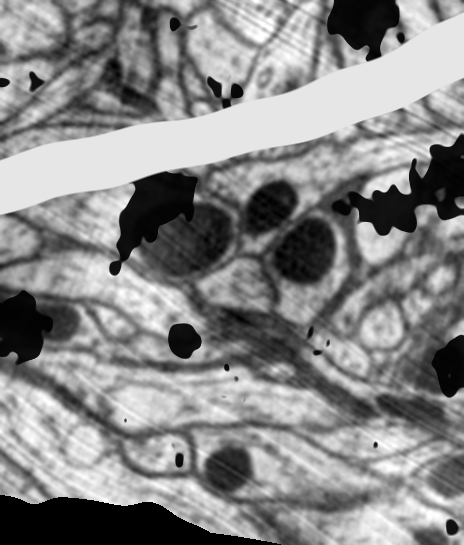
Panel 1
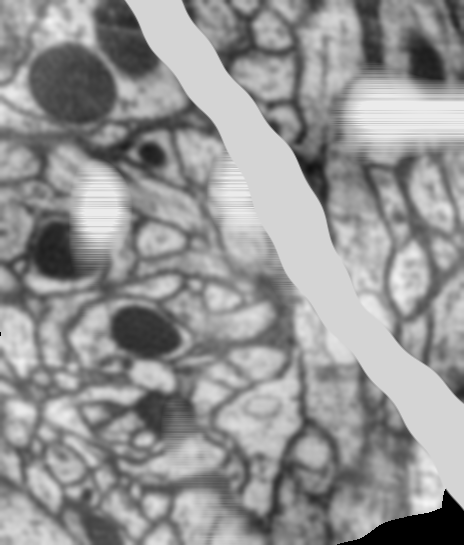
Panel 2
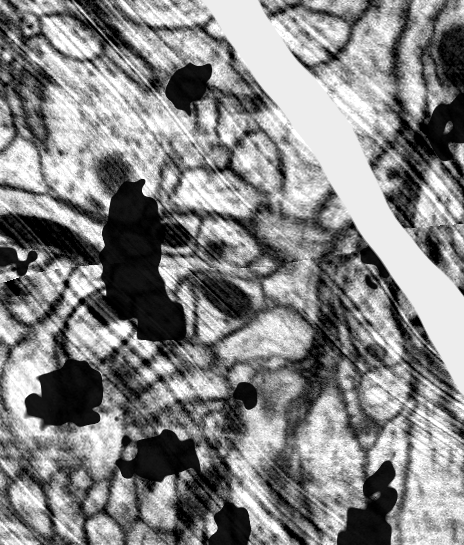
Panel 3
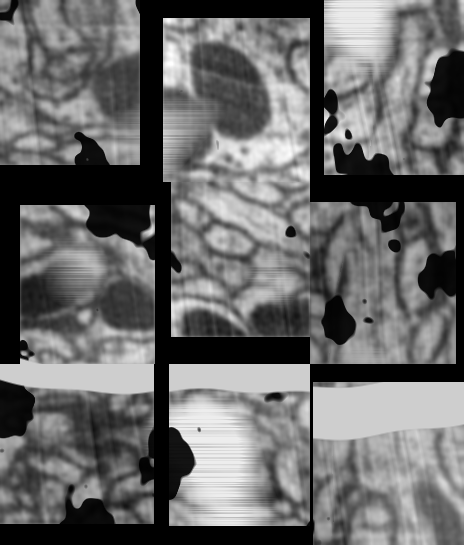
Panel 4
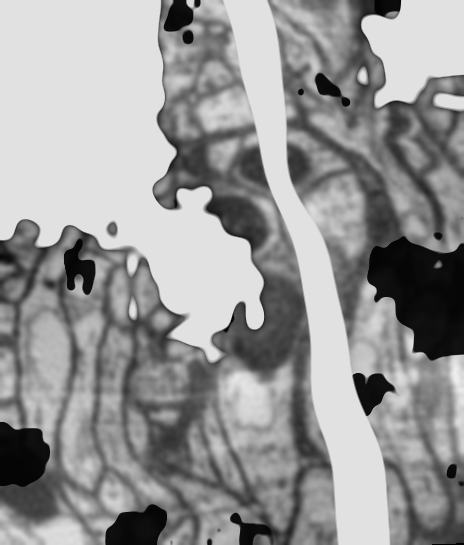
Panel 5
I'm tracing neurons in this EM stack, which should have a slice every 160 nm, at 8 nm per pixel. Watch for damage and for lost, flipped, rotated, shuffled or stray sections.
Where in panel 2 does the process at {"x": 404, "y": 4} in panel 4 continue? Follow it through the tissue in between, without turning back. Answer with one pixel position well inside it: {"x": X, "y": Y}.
{"x": 292, "y": 5}

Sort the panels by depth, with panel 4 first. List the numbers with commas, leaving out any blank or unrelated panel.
4, 2, 3, 5, 1

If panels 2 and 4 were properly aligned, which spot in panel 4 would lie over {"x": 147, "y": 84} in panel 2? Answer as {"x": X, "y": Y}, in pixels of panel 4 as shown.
{"x": 245, "y": 134}

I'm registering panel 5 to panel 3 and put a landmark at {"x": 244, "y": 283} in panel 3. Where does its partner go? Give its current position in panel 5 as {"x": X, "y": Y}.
{"x": 258, "y": 205}

